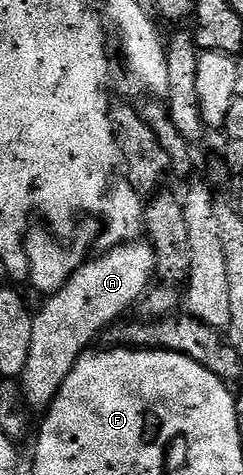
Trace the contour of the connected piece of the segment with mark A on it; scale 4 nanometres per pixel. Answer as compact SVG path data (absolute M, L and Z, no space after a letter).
M146 240L124 242L121 246L111 246L99 258L91 262L83 261L68 281L54 294L45 299L46 302L34 314L32 324L32 349L28 352L28 364L24 364L24 372L20 379L22 399L31 411L45 411L54 402L60 392L64 380L68 380L68 372L80 360L80 356L91 349L94 337L105 326L113 327L125 310L143 301L144 295L151 289L150 277L155 277L158 268L158 256L153 246Z

